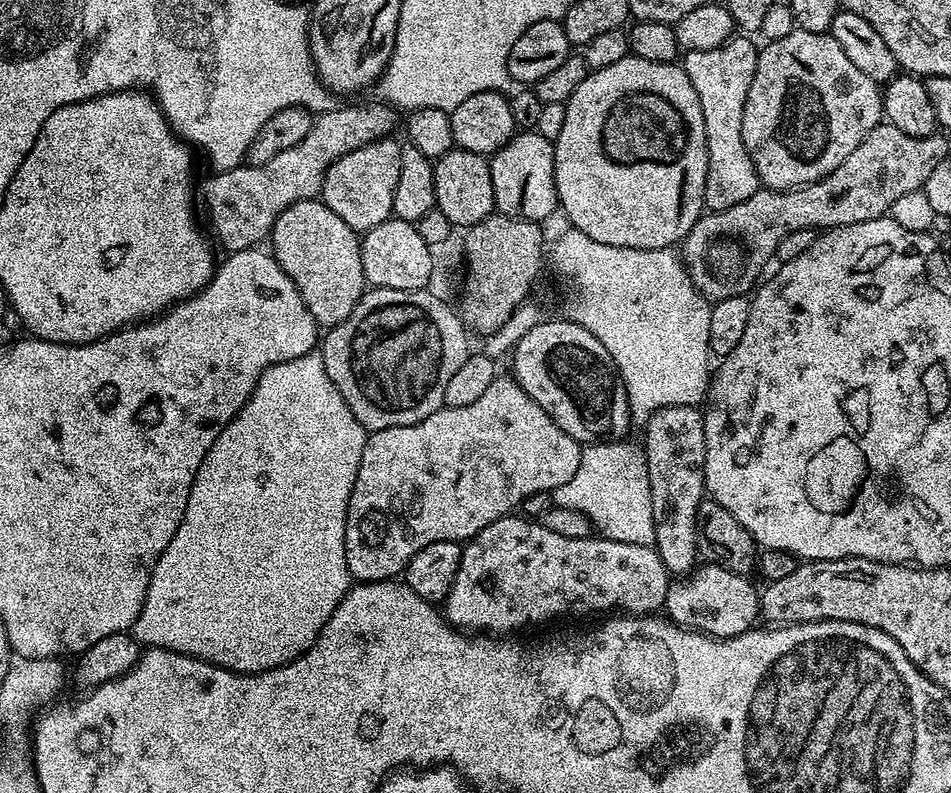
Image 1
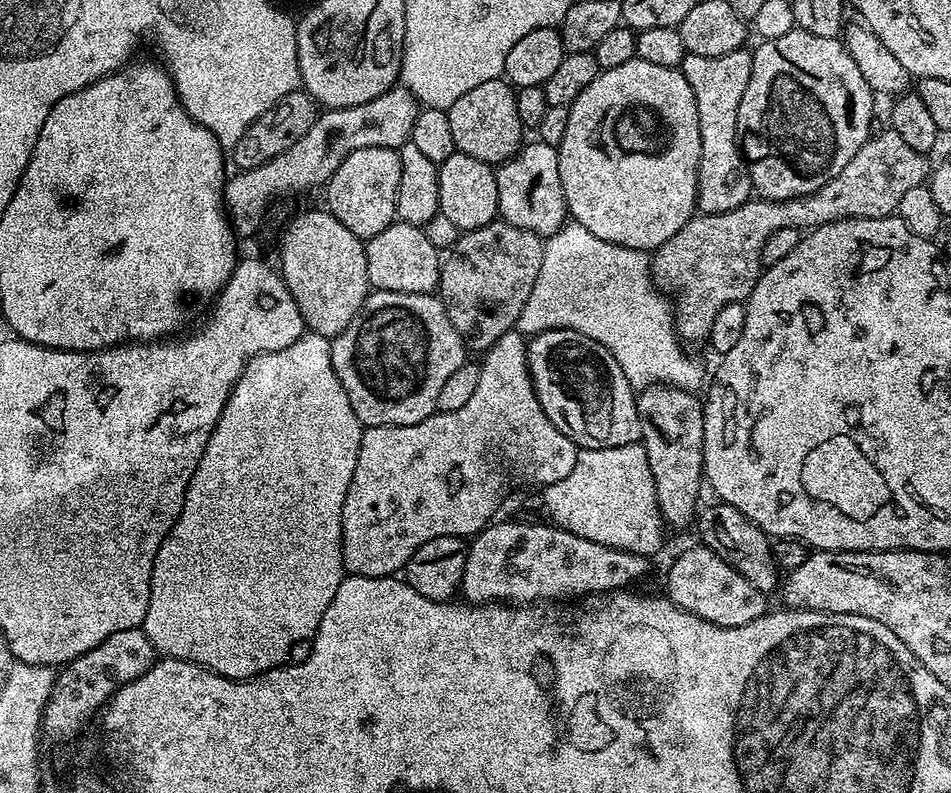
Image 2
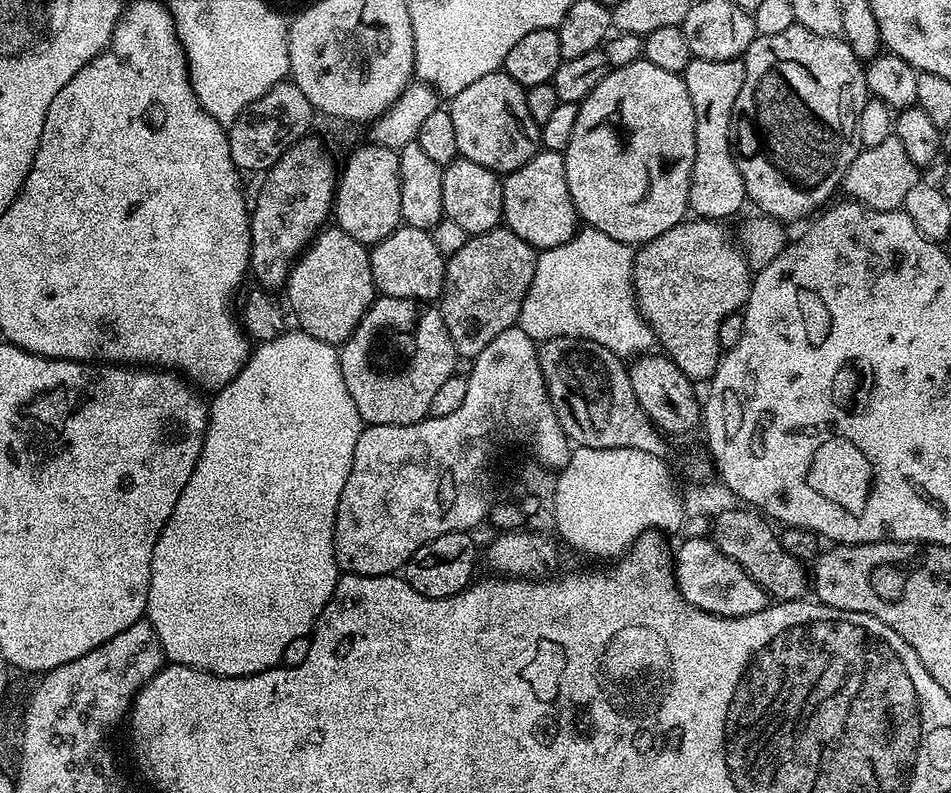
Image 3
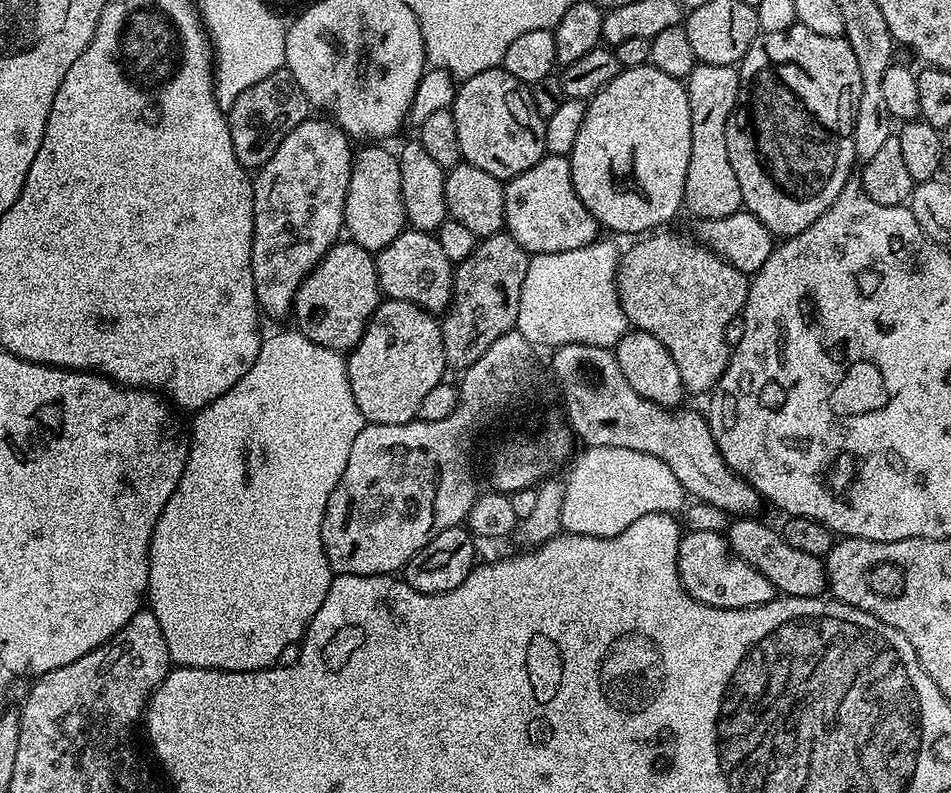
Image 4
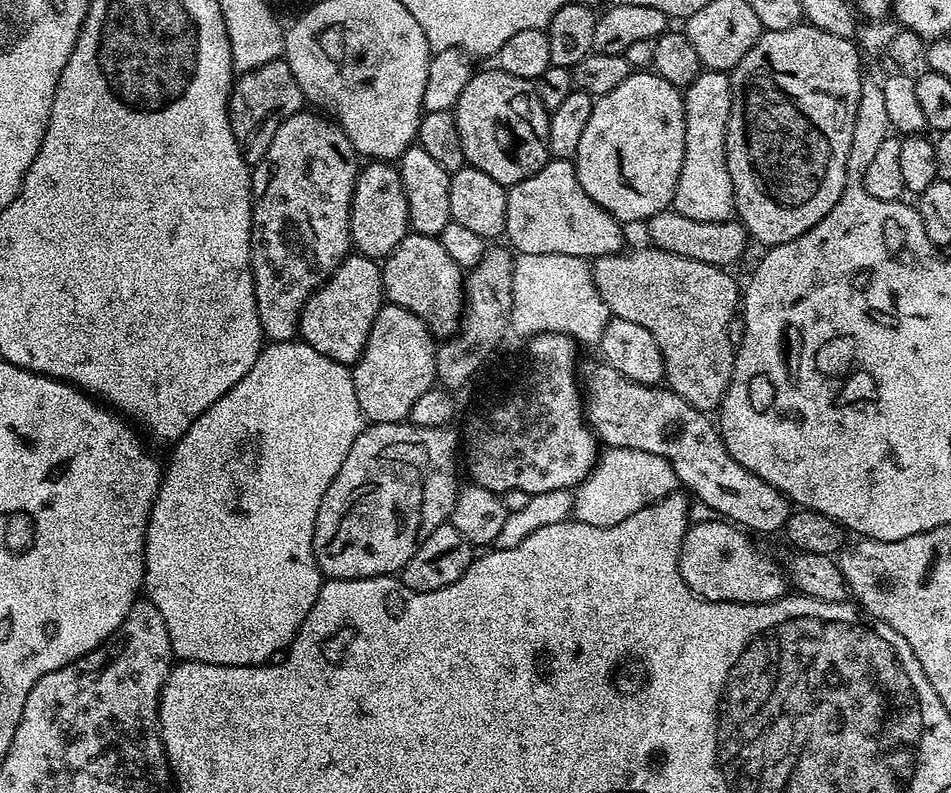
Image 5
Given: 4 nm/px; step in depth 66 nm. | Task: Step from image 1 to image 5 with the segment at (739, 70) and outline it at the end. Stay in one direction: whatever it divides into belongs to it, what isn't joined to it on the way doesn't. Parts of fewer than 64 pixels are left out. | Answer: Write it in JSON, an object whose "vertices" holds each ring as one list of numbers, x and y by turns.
{"vertices":[[701,71,690,86,683,89,686,118,686,150,682,154,682,174,674,190,672,208,694,222,718,222,729,219,736,207,734,186,726,166,726,134,732,113,732,77,727,72]]}

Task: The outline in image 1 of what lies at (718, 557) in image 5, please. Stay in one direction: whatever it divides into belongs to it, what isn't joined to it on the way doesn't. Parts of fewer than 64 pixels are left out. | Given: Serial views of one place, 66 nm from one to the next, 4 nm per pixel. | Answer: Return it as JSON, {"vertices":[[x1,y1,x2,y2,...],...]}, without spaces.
{"vertices":[[701,563,683,578,673,579,669,583,663,611,667,619,682,628,728,640,757,627,761,619,760,592,750,581,748,576,740,576,717,564]]}

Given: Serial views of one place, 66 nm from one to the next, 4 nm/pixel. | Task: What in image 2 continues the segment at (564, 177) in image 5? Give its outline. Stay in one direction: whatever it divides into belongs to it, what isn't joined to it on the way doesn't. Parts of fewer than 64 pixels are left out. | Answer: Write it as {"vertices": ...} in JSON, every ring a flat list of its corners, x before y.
{"vertices":[[525,143,515,156,496,168,499,219,522,226,541,238,554,235,569,219,566,198,562,194,562,178,558,174,558,148,554,144]]}

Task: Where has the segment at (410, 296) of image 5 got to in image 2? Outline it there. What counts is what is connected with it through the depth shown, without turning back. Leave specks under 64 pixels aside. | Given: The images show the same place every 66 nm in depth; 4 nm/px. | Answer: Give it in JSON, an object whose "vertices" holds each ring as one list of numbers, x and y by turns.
{"vertices":[[399,222,386,226,366,241,364,253,368,283,377,292,435,293,440,287,442,252,426,239,423,228]]}

